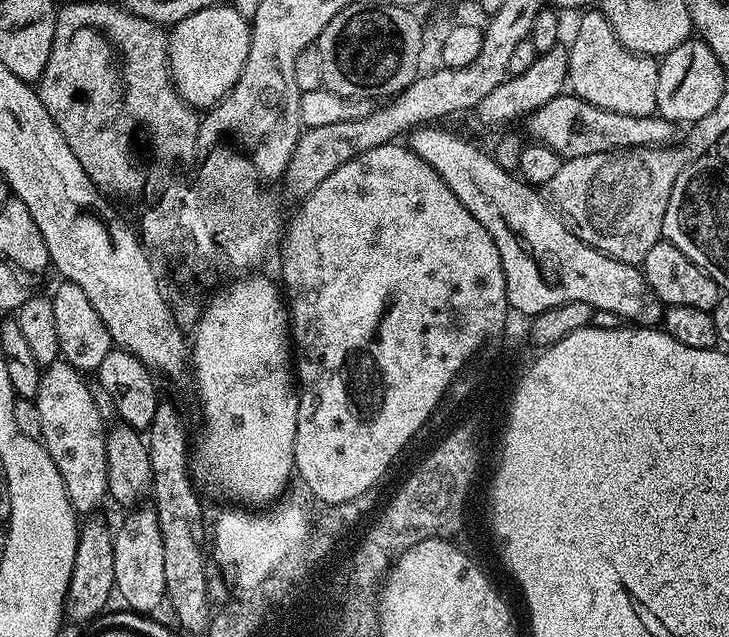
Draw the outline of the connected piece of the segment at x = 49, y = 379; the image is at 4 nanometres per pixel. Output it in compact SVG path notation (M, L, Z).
M59 359L41 371L35 399L38 419L42 422L40 440L54 466L58 466L58 474L62 474L62 482L72 507L80 514L95 513L92 511L108 496L108 433L88 385L89 381L81 373Z

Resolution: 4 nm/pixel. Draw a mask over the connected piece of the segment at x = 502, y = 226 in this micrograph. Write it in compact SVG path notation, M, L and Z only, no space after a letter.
M421 126L413 128L406 136L406 147L422 158L422 162L426 162L430 167L438 173L439 176L446 182L446 186L450 186L450 190L454 194L454 198L458 198L458 202L462 202L462 206L466 206L466 210L470 210L470 214L474 214L474 218L478 218L478 222L482 222L482 226L486 230L486 234L490 234L490 238L494 238L494 246L498 246L498 258L502 258L502 270L506 278L506 298L508 299L508 307L513 313L521 312L525 318L537 316L540 312L550 310L559 304L566 302L586 302L596 312L609 312L616 316L617 321L627 322L632 326L656 326L663 321L665 305L660 303L652 288L644 280L644 273L637 265L627 264L621 260L615 260L599 252L597 248L591 248L589 244L584 244L574 233L564 225L563 220L548 207L548 201L533 185L525 184L520 179L519 175L502 170L502 166L498 166L498 162L487 151L483 152L476 144L471 144L464 136L459 136L456 132L451 132L448 128L440 128L444 126Z

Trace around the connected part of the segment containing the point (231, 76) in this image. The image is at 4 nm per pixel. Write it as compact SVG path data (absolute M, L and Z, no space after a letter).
M224 2L212 8L198 10L168 32L168 69L172 84L180 97L197 110L207 110L219 102L238 82L246 54L250 54L250 20Z

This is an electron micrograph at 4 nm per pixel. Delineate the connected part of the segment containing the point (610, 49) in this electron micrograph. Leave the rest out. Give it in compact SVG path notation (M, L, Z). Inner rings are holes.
M588 10L581 16L584 17L577 22L576 33L568 48L571 91L602 110L614 110L614 114L653 115L658 102L659 63L651 56L639 56L637 52L626 50L626 46L618 42L603 12Z

